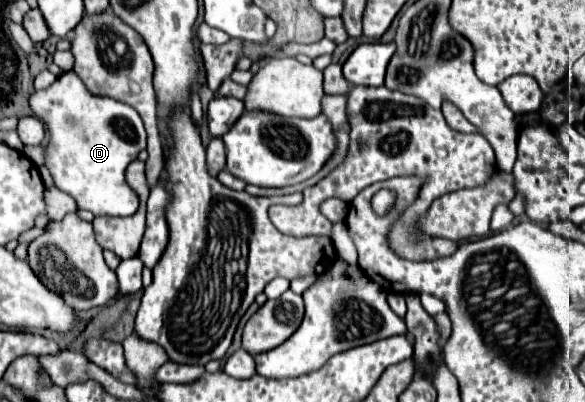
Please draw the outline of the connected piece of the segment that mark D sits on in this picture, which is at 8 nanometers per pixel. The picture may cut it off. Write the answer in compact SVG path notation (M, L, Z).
M64 72L56 82L44 90L34 90L30 96L30 108L48 130L48 146L44 154L44 166L54 178L54 186L70 194L80 210L88 210L94 216L130 216L138 210L138 198L124 180L126 166L138 158L138 152L146 148L146 130L140 114L118 100L90 94L74 72Z

